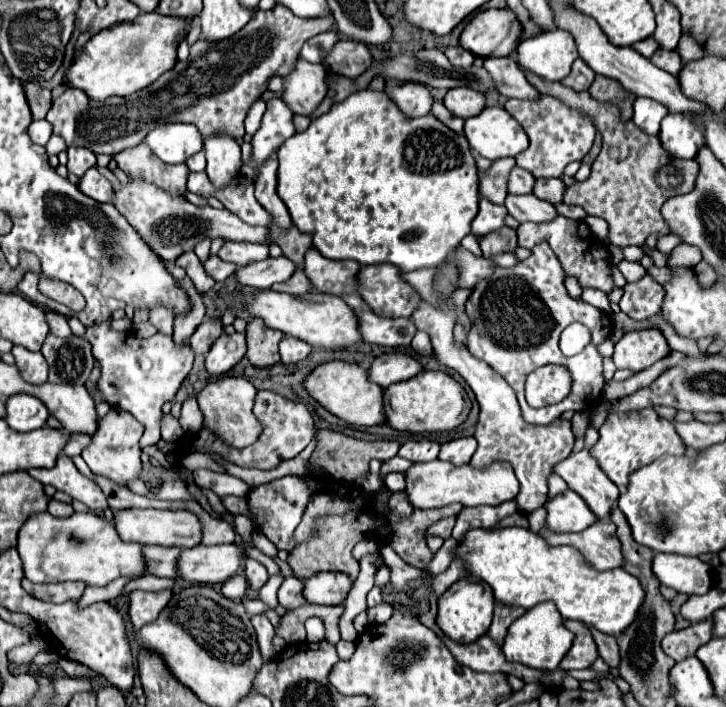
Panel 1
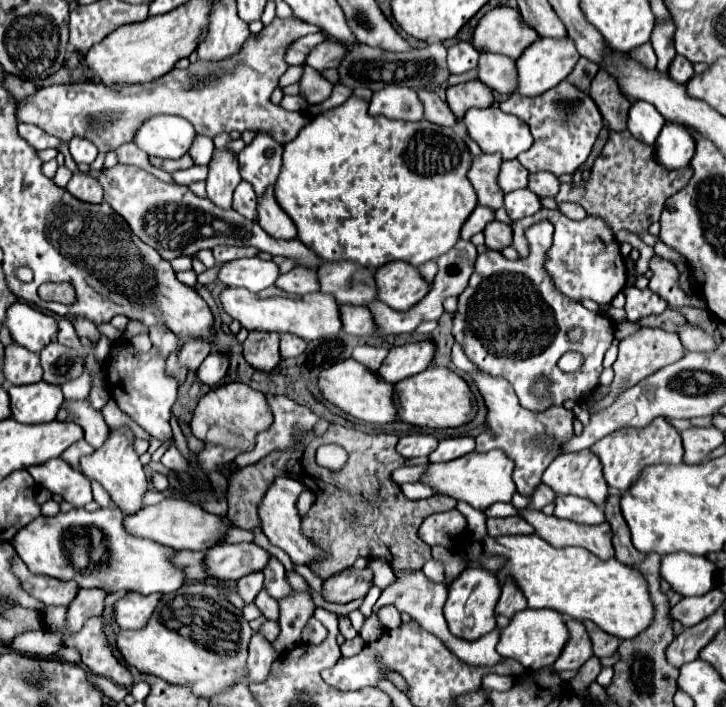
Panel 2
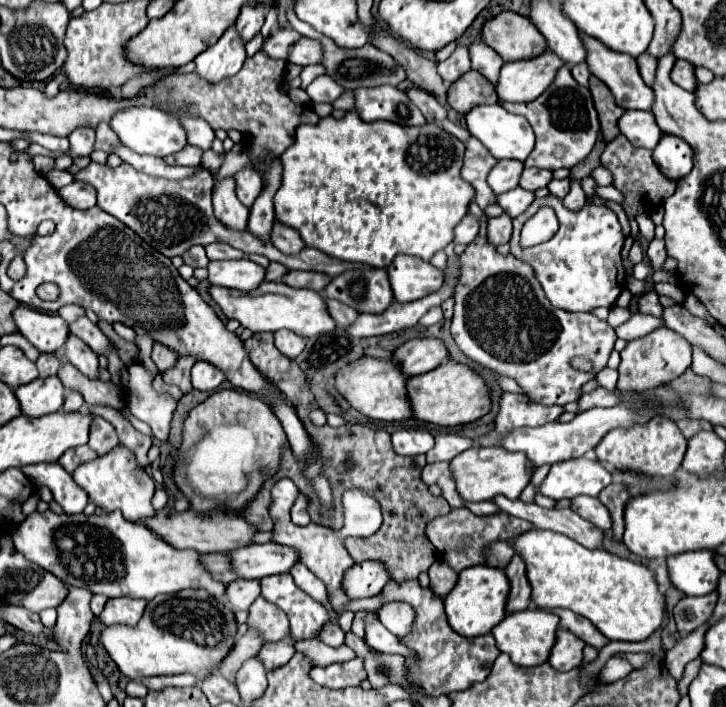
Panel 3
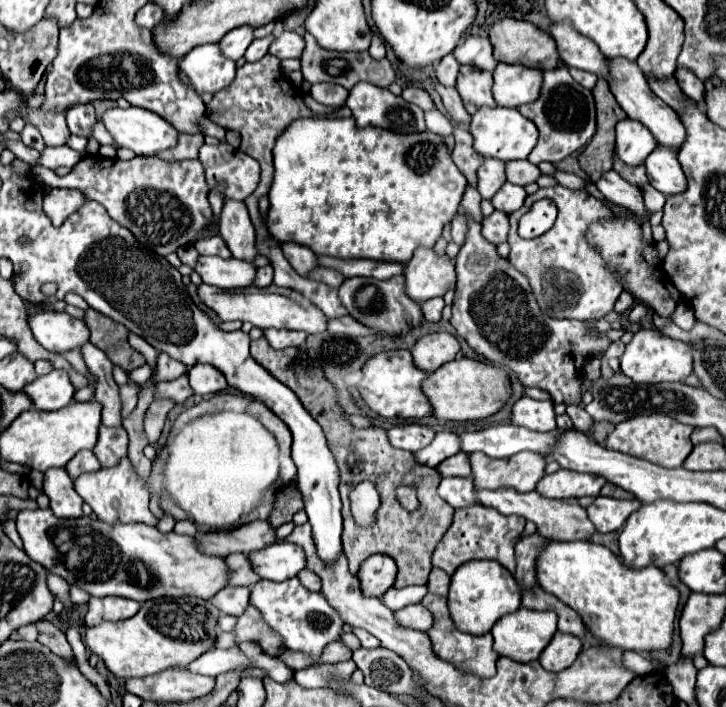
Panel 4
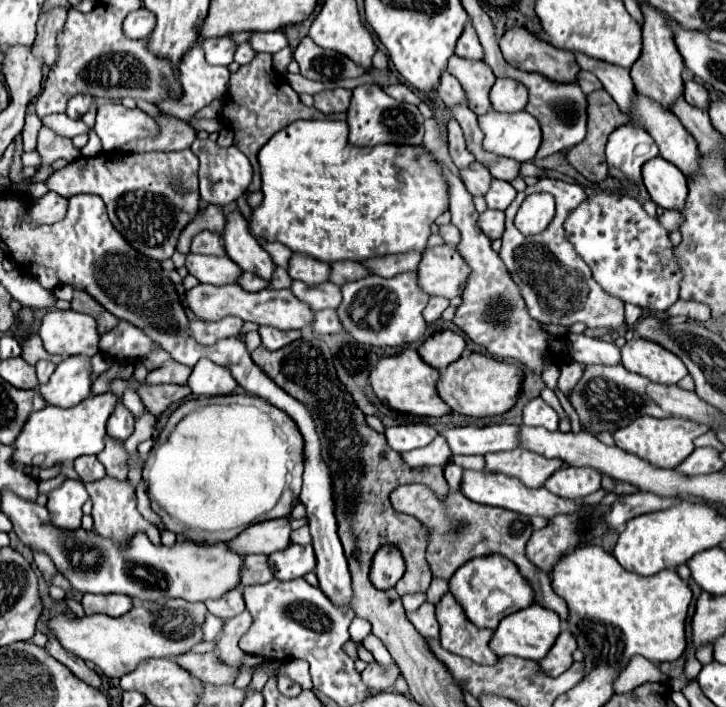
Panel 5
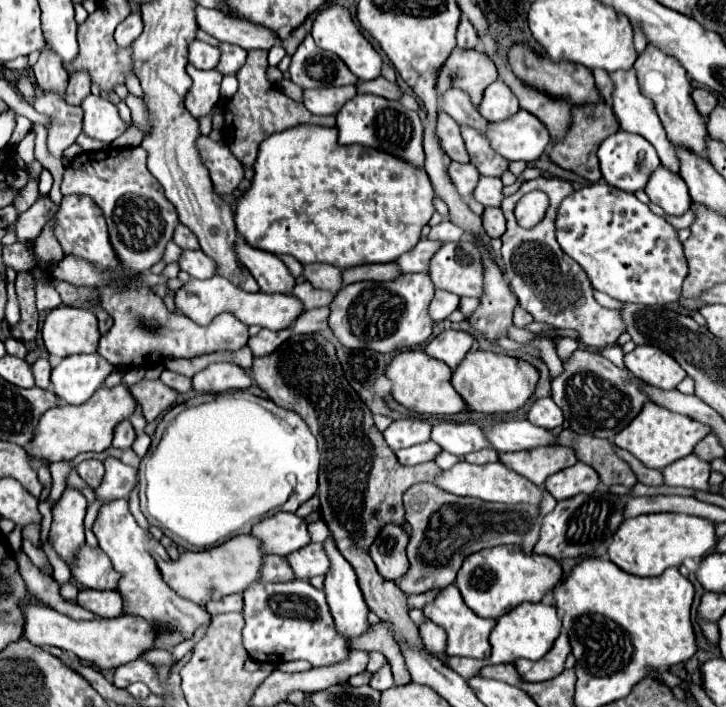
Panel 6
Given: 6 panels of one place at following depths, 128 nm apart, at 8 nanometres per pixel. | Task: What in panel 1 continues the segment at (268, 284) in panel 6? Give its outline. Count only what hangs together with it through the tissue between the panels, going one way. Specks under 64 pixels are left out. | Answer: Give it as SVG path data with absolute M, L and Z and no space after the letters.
M216 134L204 140L204 152L206 152L206 174L210 176L212 184L216 188L226 186L240 170L240 146L238 142L228 134Z

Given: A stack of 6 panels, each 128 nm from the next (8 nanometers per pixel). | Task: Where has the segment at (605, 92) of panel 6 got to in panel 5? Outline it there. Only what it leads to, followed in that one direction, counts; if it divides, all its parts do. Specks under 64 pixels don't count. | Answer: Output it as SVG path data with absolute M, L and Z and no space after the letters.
M580 70L580 72L578 72L578 80L576 80L576 82L578 82L578 86L582 88L584 94L590 94L590 92L602 88L600 80L598 80L592 72L586 72L586 70Z

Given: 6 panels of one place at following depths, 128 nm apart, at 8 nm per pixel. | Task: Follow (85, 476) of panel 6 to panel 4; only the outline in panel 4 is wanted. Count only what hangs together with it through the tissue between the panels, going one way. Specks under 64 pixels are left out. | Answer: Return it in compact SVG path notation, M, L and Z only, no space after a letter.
M84 450L84 452L78 452L64 468L66 468L70 478L76 478L84 472L96 472L100 468L100 462L92 450Z

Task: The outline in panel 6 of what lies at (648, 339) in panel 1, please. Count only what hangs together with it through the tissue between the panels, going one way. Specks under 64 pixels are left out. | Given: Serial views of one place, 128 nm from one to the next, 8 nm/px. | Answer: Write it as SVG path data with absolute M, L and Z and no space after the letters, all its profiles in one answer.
M636 346L624 354L624 366L644 382L660 388L674 390L678 382L686 378L684 368L666 352L654 346Z

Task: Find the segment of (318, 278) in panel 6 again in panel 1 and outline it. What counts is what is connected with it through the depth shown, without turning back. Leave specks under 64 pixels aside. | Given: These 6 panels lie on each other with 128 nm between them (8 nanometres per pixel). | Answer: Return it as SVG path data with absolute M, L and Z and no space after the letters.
M272 156L268 164L260 164L260 176L256 176L254 186L256 186L256 200L272 214L274 226L288 228L292 226L288 208L276 194L276 170L278 170L278 158Z

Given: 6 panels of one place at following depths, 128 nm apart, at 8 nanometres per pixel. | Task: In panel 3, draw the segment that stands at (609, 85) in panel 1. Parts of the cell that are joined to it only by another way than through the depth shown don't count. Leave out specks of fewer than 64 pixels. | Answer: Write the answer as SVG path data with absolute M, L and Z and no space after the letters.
M592 76L590 80L590 92L592 92L592 98L594 98L594 106L596 106L596 112L600 116L600 126L602 126L602 134L604 134L604 140L610 142L614 140L620 130L618 130L618 120L620 116L626 112L624 108L620 108L616 102L614 102L614 96L610 92L610 88L598 80L596 76Z

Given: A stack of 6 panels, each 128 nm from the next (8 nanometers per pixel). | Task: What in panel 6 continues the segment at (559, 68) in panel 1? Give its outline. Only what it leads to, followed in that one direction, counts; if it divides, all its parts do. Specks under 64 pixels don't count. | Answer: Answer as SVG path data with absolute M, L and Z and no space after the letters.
M496 80L494 84L490 84L484 92L484 100L478 106L478 112L488 120L488 122L498 122L498 120L506 120L512 114L516 114L518 108L518 98L512 94L512 90L502 82Z

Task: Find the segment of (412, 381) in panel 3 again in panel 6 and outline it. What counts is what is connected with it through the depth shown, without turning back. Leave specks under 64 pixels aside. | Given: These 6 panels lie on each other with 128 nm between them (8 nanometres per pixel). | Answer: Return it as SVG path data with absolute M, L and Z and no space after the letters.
M482 350L468 352L468 356L452 372L450 378L450 384L462 396L468 410L482 414L504 414L522 408L524 402L532 396L536 382L538 382L538 370L526 360Z

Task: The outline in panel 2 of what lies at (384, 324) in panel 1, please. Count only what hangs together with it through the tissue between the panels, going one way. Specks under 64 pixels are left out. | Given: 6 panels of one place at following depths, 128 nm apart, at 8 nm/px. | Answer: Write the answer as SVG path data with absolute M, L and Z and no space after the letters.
M340 306L344 332L352 336L374 336L376 324L372 324L372 312L360 306Z

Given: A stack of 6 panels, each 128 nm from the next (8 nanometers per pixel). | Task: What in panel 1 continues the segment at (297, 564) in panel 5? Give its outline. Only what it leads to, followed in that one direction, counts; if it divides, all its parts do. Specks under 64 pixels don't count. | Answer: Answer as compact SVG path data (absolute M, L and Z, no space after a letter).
M236 544L186 548L180 554L180 576L194 584L216 584L234 576L242 562L242 550Z

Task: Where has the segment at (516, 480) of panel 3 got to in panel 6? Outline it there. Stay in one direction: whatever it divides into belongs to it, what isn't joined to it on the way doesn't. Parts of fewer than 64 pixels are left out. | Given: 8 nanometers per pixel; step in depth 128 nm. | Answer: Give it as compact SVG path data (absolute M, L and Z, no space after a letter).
M548 446L548 448L536 448L536 450L522 450L522 452L500 452L498 460L526 476L530 482L542 486L544 480L558 470L564 470L578 462L572 448L566 446Z

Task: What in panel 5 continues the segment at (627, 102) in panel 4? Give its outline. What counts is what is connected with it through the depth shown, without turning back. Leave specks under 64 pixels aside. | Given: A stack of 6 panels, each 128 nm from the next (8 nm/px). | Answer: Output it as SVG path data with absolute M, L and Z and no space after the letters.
M636 92L636 116L640 116L640 124L644 124L646 132L658 144L662 158L676 164L686 176L698 170L700 152L696 140L688 136L686 128L670 110L664 112L656 100L648 100L648 96L638 96Z

